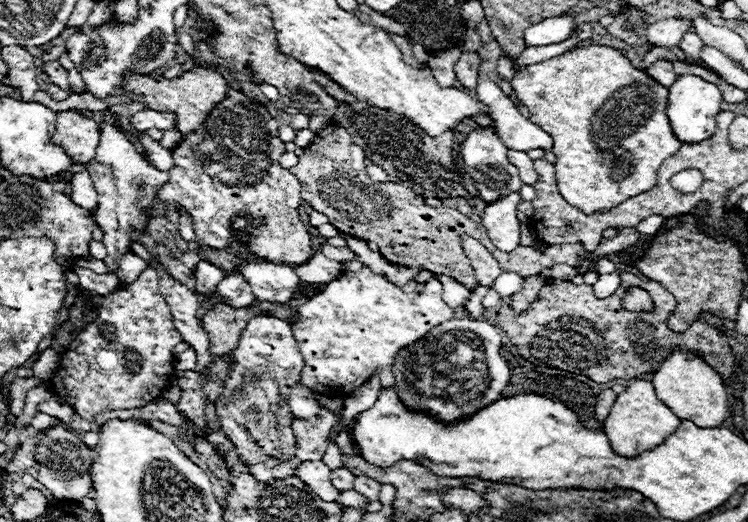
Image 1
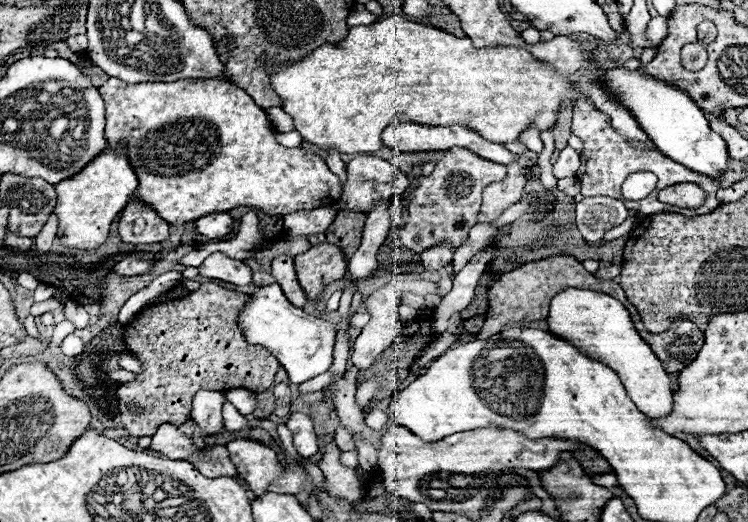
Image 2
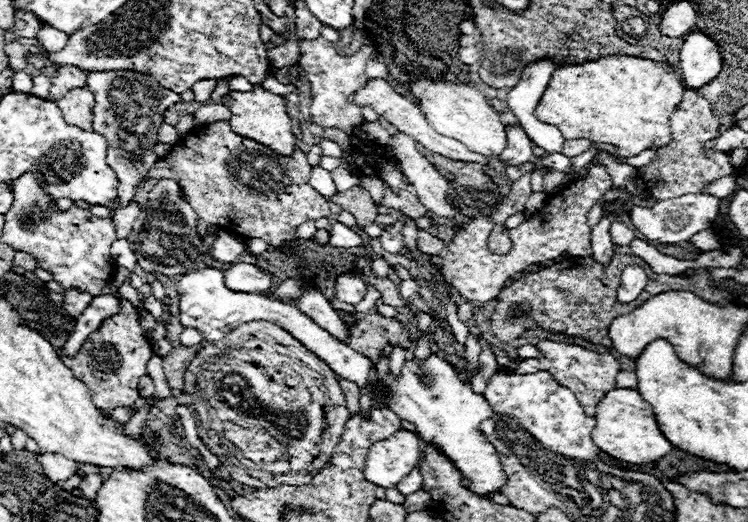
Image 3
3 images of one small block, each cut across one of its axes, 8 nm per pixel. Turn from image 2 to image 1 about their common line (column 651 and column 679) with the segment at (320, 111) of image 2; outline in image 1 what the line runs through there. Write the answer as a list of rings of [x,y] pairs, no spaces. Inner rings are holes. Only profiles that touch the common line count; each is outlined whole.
[[[610,46],[572,48],[556,58],[526,66],[512,80],[518,100],[530,110],[530,122],[538,124],[554,140],[558,190],[572,206],[582,212],[608,210],[632,196],[656,186],[660,164],[676,154],[680,140],[674,136],[666,104],[668,88],[652,80],[644,70],[636,70],[630,60]]]

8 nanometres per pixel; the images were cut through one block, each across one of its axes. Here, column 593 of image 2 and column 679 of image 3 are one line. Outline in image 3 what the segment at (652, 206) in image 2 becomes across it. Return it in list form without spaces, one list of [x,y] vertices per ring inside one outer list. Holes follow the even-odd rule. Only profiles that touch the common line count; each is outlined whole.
[[[684,90],[680,108],[672,112],[670,130],[672,130],[672,142],[656,150],[660,156],[652,164],[638,168],[638,174],[646,182],[650,196],[666,200],[684,194],[700,194],[706,184],[714,182],[720,176],[730,174],[730,160],[726,152],[712,152],[712,150],[702,152],[702,144],[710,138],[716,138],[720,132],[720,122],[714,116],[708,100],[698,96],[694,90]]]

